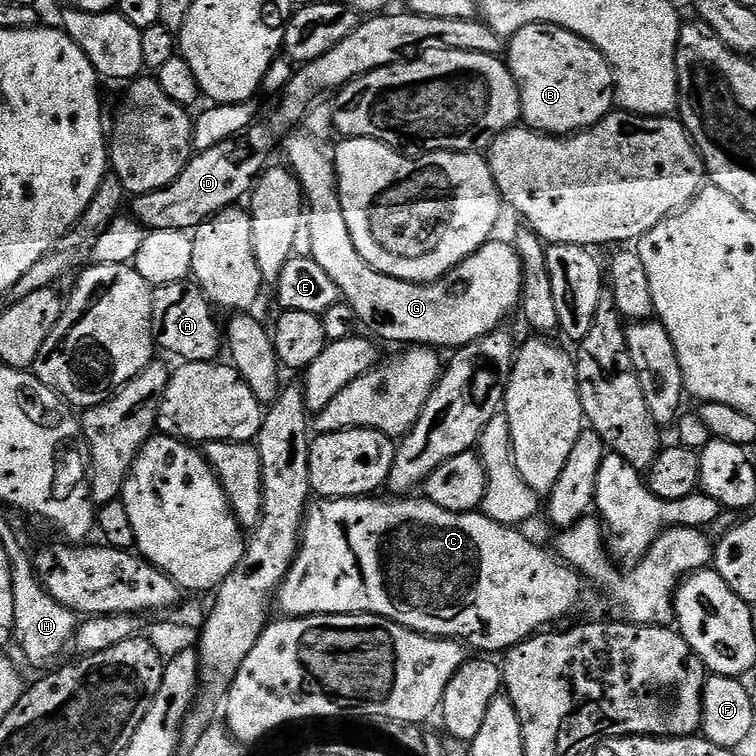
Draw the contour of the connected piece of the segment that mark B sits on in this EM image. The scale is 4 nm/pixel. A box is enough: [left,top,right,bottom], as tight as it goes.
[506,24,616,136]

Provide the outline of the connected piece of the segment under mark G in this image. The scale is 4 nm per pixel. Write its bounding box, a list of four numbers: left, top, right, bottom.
[283,134,522,350]

